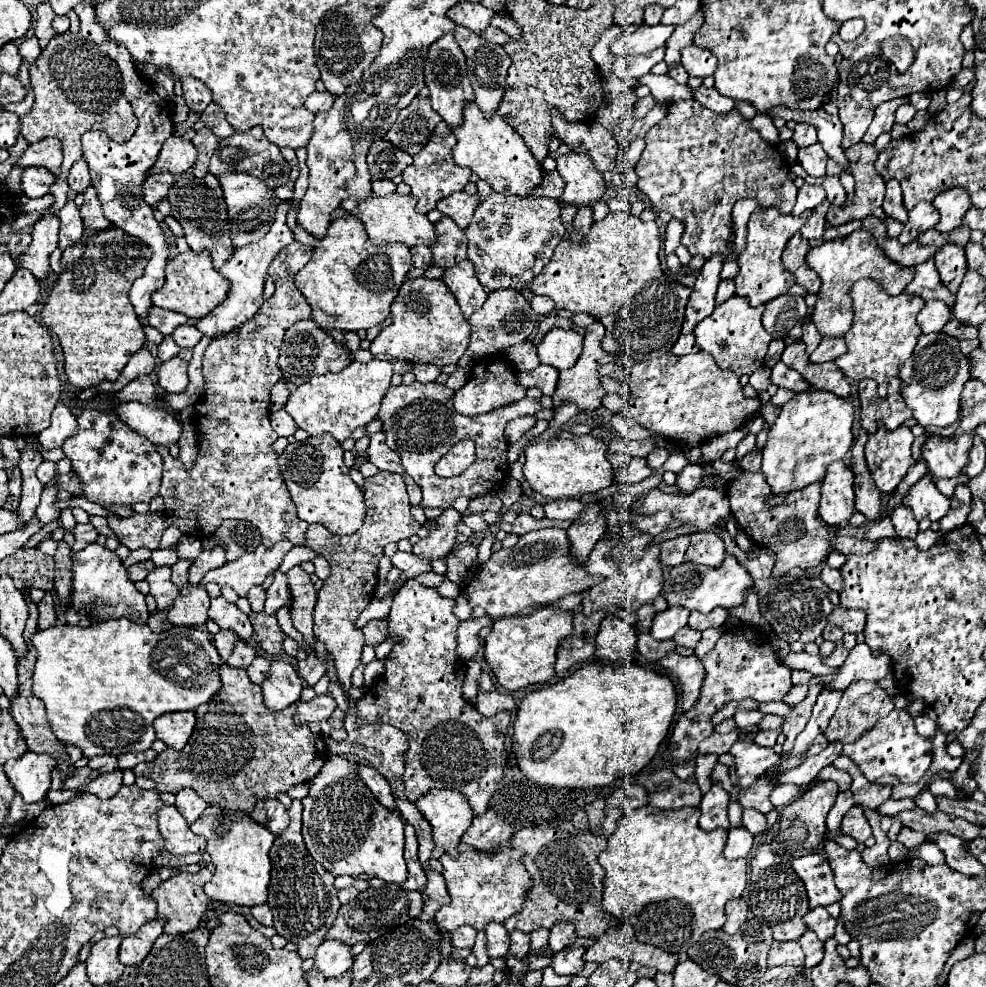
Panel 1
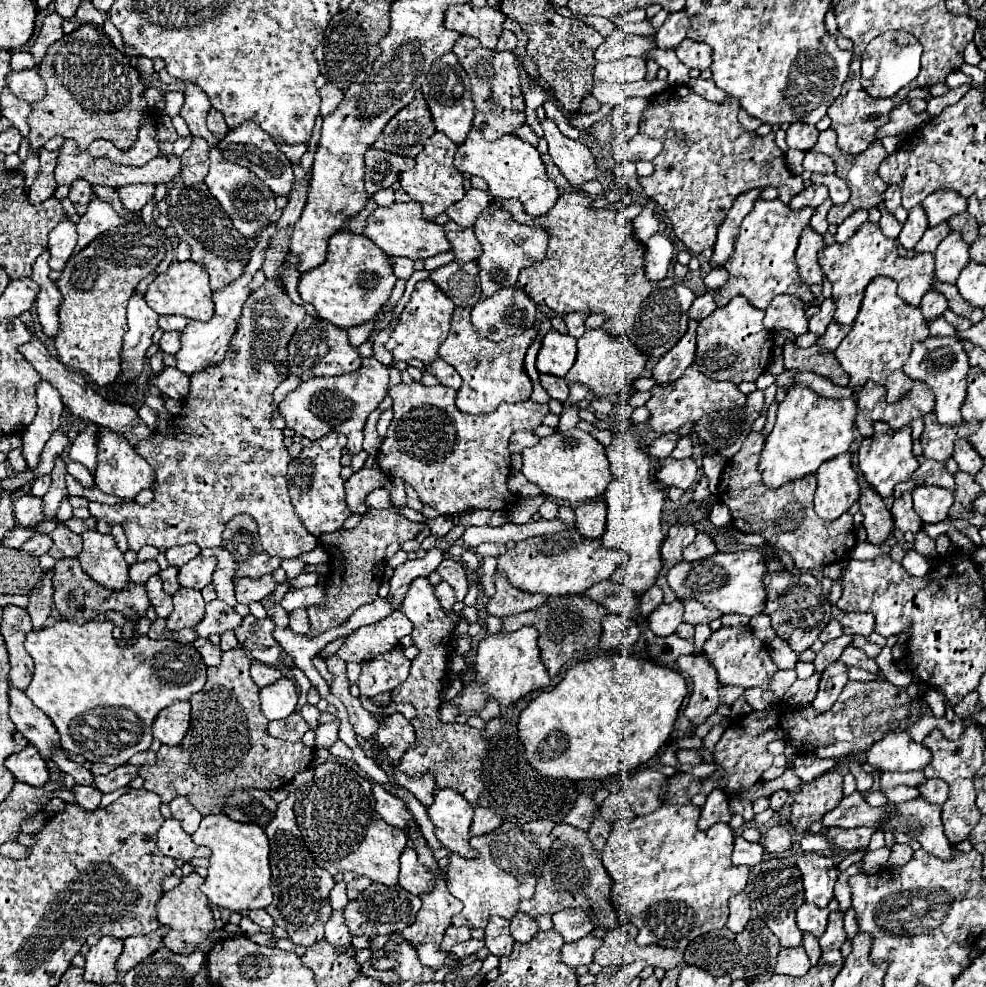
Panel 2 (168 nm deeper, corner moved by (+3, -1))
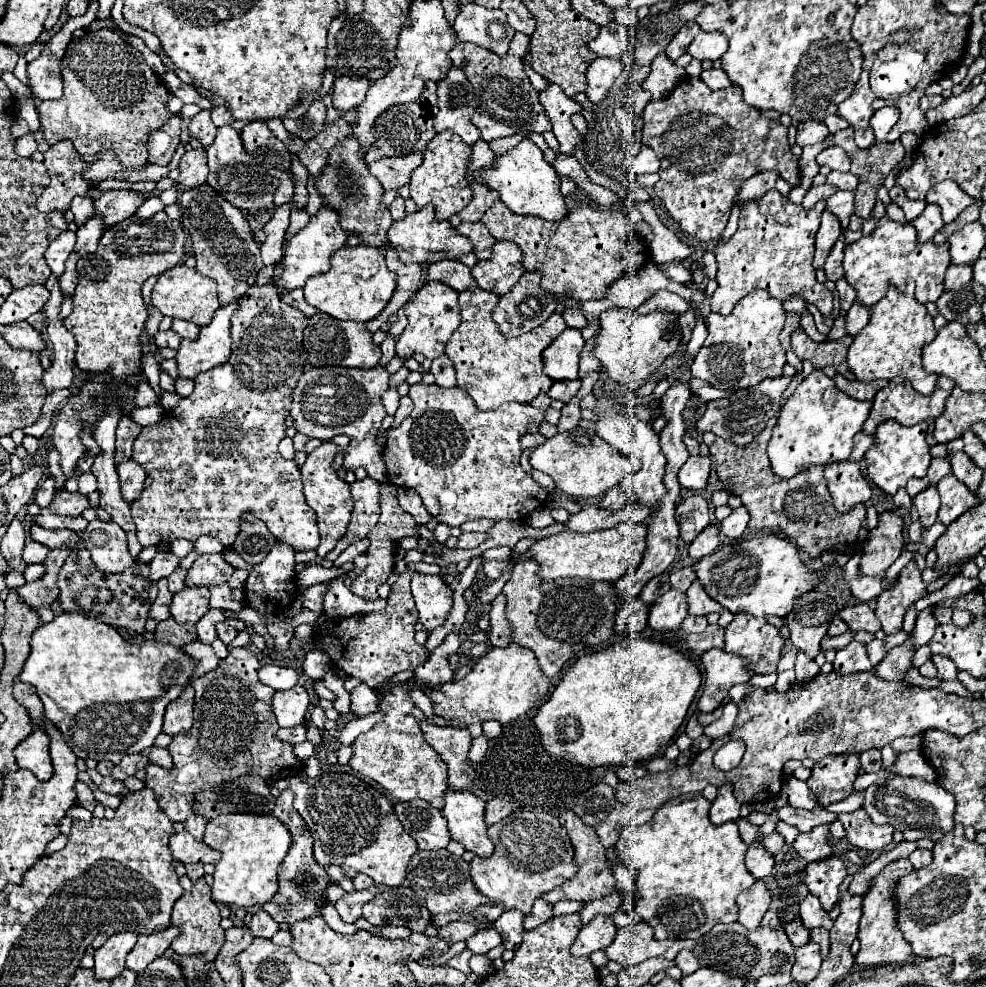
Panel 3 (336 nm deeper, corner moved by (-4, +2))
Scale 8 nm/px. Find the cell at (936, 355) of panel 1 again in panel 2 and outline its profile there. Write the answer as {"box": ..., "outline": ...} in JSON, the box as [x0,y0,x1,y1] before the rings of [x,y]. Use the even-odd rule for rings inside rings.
{"box":[903,336,969,426],"outline":[[[929,336],[921,342],[915,342],[913,352],[911,352],[909,360],[903,366],[903,372],[909,378],[915,378],[915,380],[923,382],[933,392],[933,396],[935,396],[933,414],[935,414],[939,424],[955,426],[955,424],[961,422],[959,408],[961,408],[963,398],[965,398],[965,376],[969,372],[969,364],[967,364],[965,350],[963,350],[963,346],[957,338]]]}

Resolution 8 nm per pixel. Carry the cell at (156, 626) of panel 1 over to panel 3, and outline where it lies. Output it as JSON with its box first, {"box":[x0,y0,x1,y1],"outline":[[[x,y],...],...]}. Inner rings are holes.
{"box":[154,617,197,648],"outline":[[[170,617],[170,619],[158,623],[154,637],[160,643],[172,643],[175,647],[182,648],[197,640],[196,627],[191,623],[180,625]]]}

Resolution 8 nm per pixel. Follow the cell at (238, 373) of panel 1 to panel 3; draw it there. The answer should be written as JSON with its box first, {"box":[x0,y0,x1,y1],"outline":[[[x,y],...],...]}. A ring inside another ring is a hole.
{"box":[130,283,320,551],"outline":[[[268,283],[262,287],[252,285],[238,299],[238,309],[230,323],[232,355],[226,365],[196,377],[192,395],[180,399],[176,409],[164,417],[168,421],[162,419],[158,425],[144,427],[134,441],[132,459],[154,479],[142,497],[130,503],[138,541],[146,547],[176,539],[196,541],[200,535],[212,535],[228,549],[240,531],[238,523],[242,515],[252,513],[266,523],[280,543],[288,543],[294,551],[316,549],[320,541],[316,513],[304,501],[298,465],[282,459],[278,453],[278,443],[286,437],[284,421],[290,415],[292,391],[306,365],[302,331],[308,319],[298,309],[280,301],[276,285]]]}

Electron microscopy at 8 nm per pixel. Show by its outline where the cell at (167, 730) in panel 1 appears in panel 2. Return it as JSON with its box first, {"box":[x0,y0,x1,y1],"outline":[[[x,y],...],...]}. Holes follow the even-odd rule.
{"box":[153,702,189,746],"outline":[[[177,702],[165,708],[153,722],[153,736],[167,746],[179,746],[185,738],[185,732],[189,728],[189,702]]]}

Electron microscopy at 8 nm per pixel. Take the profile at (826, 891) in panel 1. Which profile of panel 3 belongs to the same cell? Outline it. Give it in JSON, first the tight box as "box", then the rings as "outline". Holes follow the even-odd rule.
{"box":[804,857,848,911],"outline":[[[830,857],[828,861],[816,861],[806,865],[804,883],[812,895],[816,895],[826,911],[832,911],[838,901],[838,887],[846,879],[848,867],[842,857]]]}

